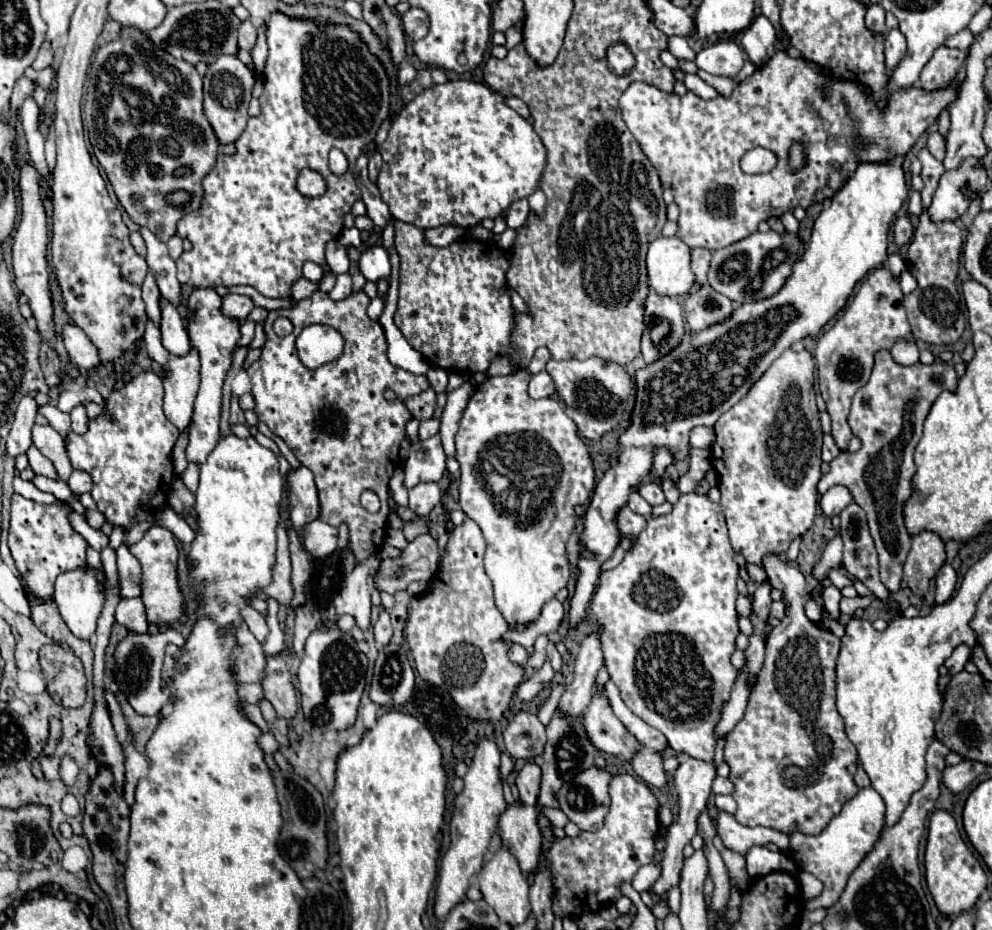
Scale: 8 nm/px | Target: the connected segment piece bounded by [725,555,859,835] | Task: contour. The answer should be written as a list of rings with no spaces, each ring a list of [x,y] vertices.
[[[779,555],[763,559],[767,579],[781,589],[787,613],[781,625],[773,627],[767,637],[767,653],[763,669],[751,689],[749,705],[737,729],[725,739],[725,761],[731,767],[729,781],[735,785],[733,799],[737,803],[735,819],[747,827],[771,827],[781,833],[801,831],[817,835],[841,811],[845,801],[853,799],[859,787],[853,783],[857,771],[857,751],[847,739],[843,719],[835,707],[835,661],[839,655],[839,637],[805,617],[805,577],[799,569],[785,563]]]

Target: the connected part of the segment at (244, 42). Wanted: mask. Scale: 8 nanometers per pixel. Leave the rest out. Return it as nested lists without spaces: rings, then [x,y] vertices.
[[[243,21],[237,29],[237,41],[239,41],[239,47],[245,49],[245,51],[251,51],[251,47],[255,45],[255,39],[257,39],[257,31],[255,27],[249,23],[249,21]]]

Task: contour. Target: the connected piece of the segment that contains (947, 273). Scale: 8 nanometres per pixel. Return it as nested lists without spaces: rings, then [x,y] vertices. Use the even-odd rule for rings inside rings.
[[[923,211],[919,215],[919,225],[913,233],[907,251],[907,267],[917,279],[917,289],[905,295],[907,319],[915,339],[933,345],[951,345],[955,343],[965,329],[965,305],[955,287],[955,277],[959,269],[959,255],[963,245],[963,233],[953,221],[931,223],[929,215]]]

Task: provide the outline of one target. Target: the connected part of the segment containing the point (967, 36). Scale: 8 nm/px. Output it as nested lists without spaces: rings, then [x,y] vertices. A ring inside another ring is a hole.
[[[963,29],[961,33],[949,37],[945,45],[947,45],[947,47],[957,47],[957,49],[961,49],[961,51],[967,51],[971,43],[973,43],[973,33],[971,33],[969,29]]]

